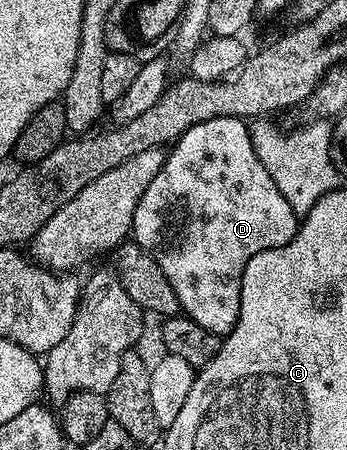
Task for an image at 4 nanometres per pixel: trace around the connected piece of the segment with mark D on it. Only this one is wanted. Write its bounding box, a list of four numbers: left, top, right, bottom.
[131,118,299,336]

